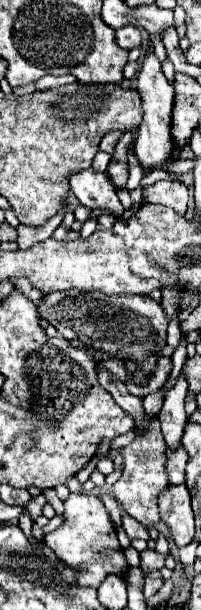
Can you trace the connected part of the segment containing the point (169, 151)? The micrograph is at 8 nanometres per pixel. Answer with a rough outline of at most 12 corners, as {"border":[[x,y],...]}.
{"border":[[149,50],[137,90],[143,122],[135,156],[143,174],[171,160],[173,86]]}

